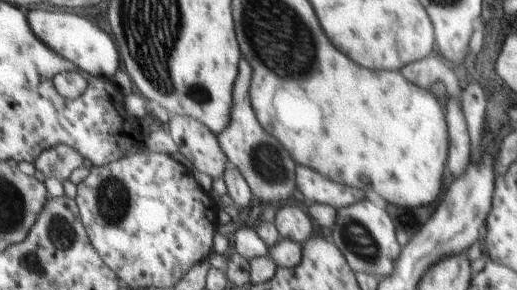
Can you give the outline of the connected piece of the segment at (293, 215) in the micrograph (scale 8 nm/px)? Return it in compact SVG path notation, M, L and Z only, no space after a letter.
M295 205L281 206L275 214L274 224L281 238L299 243L311 231L309 217Z

